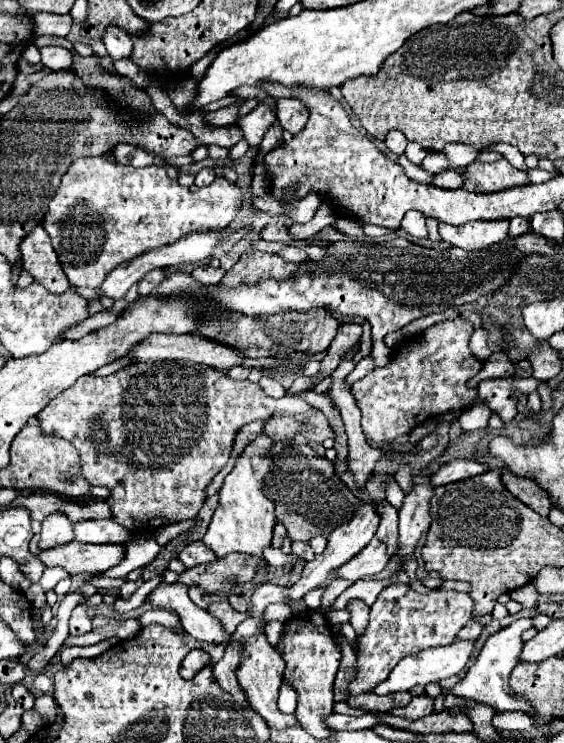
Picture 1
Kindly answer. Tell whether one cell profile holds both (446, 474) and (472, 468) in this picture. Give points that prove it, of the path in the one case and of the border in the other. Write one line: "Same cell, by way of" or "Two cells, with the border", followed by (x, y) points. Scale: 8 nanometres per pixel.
Same cell, by way of (450, 469)

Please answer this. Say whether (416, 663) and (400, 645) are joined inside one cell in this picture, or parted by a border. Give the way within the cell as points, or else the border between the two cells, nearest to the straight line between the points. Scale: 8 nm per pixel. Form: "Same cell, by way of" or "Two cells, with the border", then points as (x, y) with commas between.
Two cells, with the border (373, 693), (373, 690), (389, 677), (393, 668), (405, 656), (417, 654), (417, 652), (422, 652), (429, 648), (448, 646), (455, 641)

